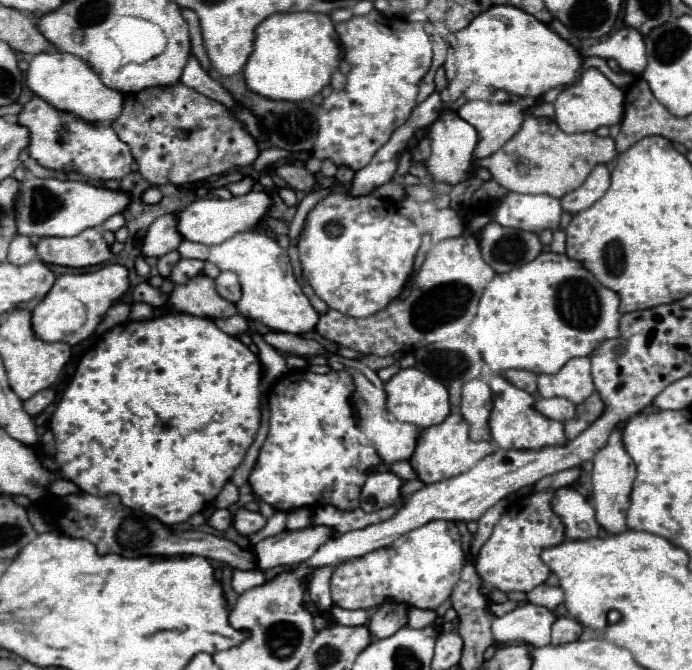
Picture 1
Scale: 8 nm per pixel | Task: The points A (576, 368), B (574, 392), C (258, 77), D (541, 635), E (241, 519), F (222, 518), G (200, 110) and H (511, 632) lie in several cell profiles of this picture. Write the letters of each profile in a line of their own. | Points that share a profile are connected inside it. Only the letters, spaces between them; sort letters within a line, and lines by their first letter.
A B
C
D H
E
F
G

